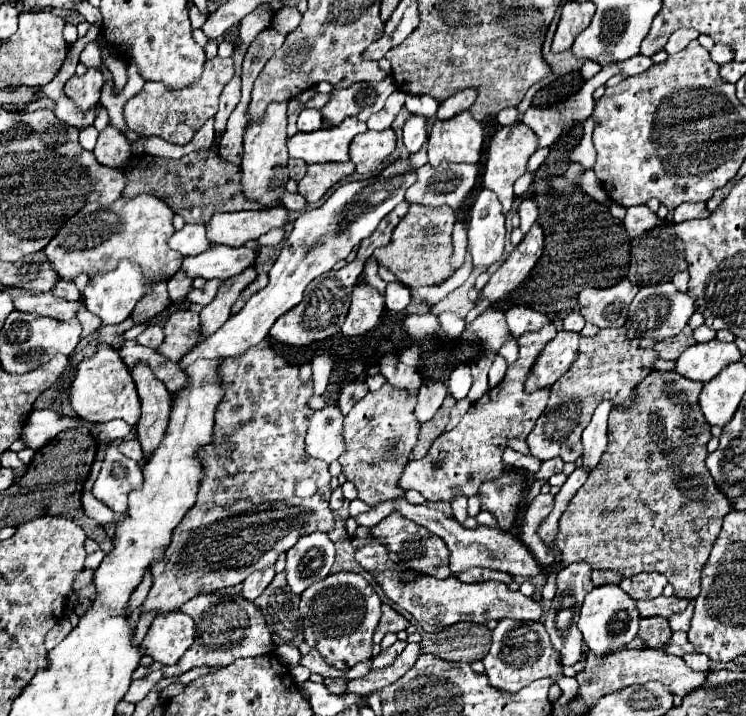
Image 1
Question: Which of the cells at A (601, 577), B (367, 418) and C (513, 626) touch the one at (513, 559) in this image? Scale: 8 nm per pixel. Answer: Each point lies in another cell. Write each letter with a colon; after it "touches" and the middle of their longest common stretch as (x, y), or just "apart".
A: apart
B: touches (378, 502)
C: apart

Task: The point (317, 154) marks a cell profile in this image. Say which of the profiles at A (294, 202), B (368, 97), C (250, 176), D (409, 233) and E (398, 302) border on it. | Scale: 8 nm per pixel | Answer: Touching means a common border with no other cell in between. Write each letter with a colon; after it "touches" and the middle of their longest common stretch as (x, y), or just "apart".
A: apart
B: touches (347, 118)
C: touches (286, 149)
D: apart
E: apart

